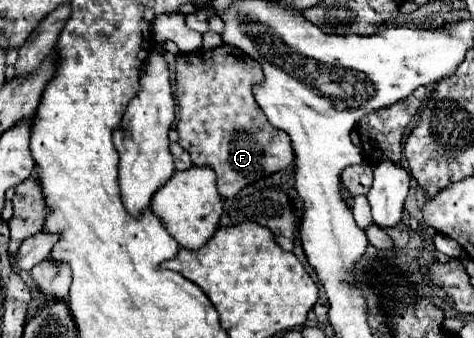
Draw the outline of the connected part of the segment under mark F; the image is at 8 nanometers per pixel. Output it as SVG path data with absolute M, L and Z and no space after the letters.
M222 44L218 48L206 50L198 48L184 58L176 60L176 96L180 104L180 118L178 118L178 134L180 146L188 150L192 162L196 166L212 166L216 172L218 192L222 198L234 198L244 186L258 182L260 178L282 172L294 162L294 152L290 146L290 136L278 128L274 128L264 112L260 110L258 102L252 96L252 84L262 80L262 68L256 60L248 54L240 52L234 46Z

